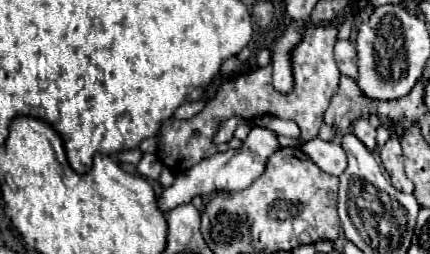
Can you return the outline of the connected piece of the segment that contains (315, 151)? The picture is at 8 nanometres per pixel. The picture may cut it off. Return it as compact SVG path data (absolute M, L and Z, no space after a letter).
M313 138L309 142L305 142L301 146L301 150L309 156L309 160L313 164L317 164L323 172L331 174L331 176L339 176L345 170L345 152L341 146L321 140L321 138Z

